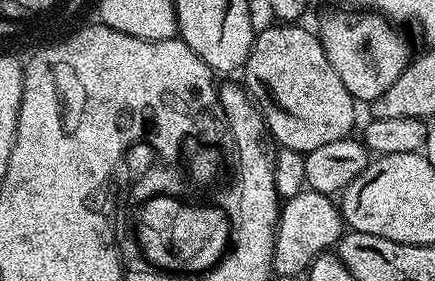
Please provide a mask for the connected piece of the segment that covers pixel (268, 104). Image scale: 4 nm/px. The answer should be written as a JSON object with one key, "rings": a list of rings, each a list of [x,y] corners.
{"rings":[[[271,23],[268,29],[260,28],[241,70],[241,84],[251,94],[258,116],[263,116],[271,132],[270,140],[275,140],[276,146],[302,154],[324,146],[325,143],[350,138],[357,108],[355,98],[349,95],[345,83],[341,83],[337,71],[333,71],[333,63],[329,63],[325,47],[319,42],[318,36],[312,30],[310,33],[305,26],[303,23]]]}

